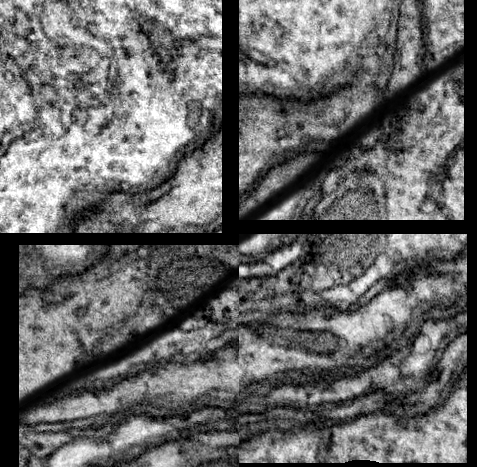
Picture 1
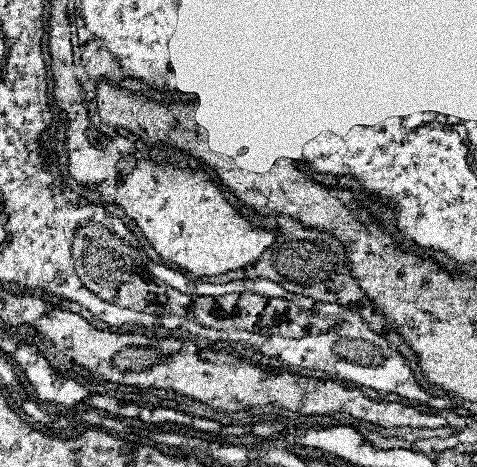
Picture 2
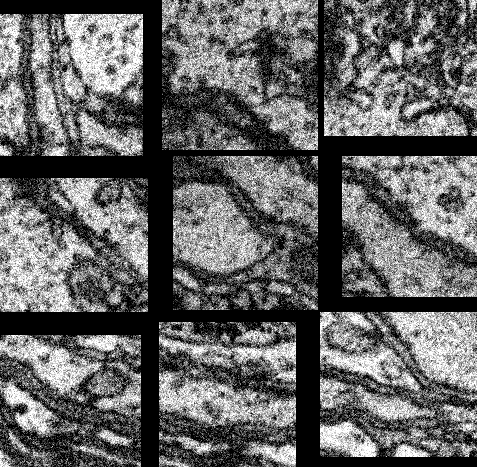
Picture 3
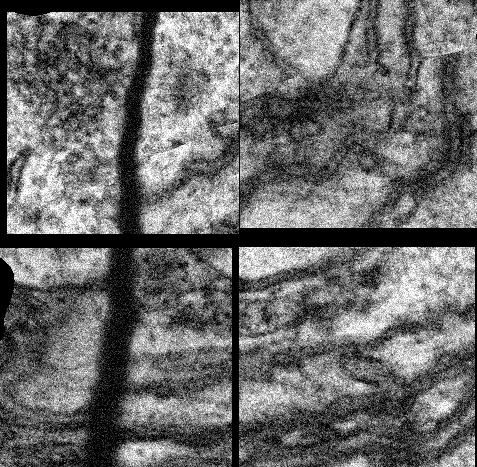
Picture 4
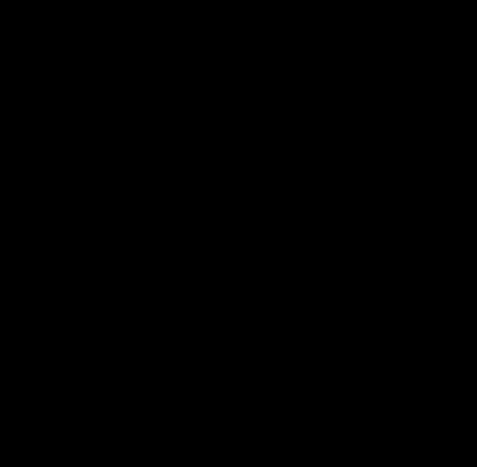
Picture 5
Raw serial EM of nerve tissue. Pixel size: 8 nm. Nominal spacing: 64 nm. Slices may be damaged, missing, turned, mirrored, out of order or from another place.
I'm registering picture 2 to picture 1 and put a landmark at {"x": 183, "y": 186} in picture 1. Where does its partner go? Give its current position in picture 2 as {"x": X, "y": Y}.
{"x": 288, "y": 169}

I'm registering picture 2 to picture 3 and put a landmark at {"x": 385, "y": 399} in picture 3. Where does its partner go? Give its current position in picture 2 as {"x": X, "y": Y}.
{"x": 383, "y": 409}

